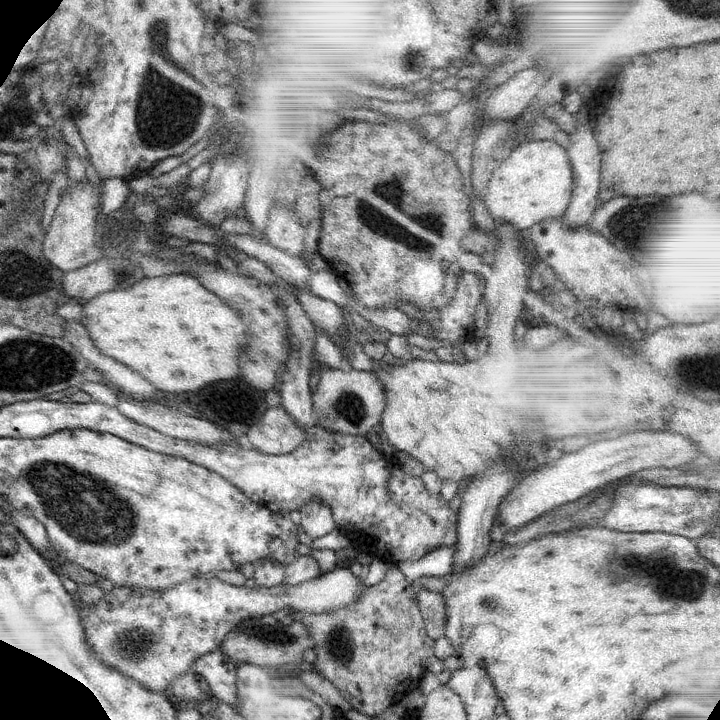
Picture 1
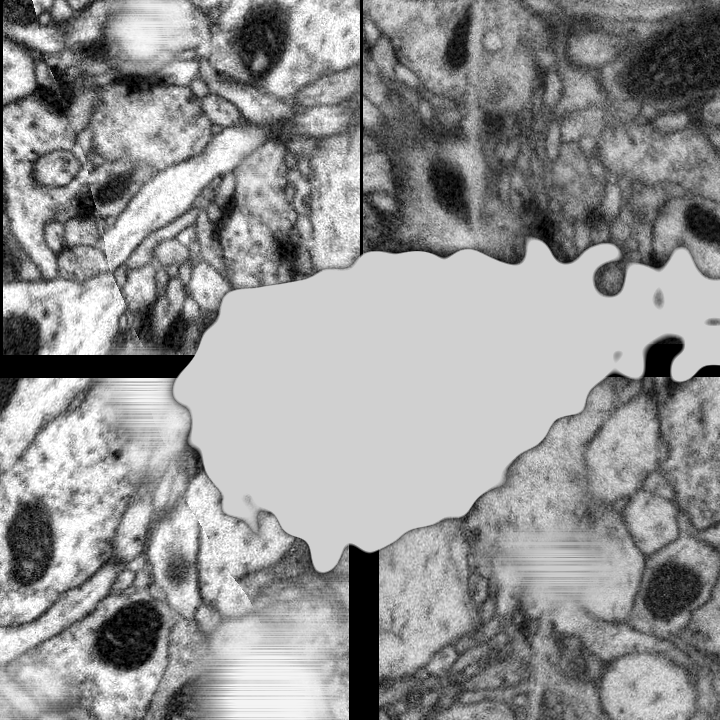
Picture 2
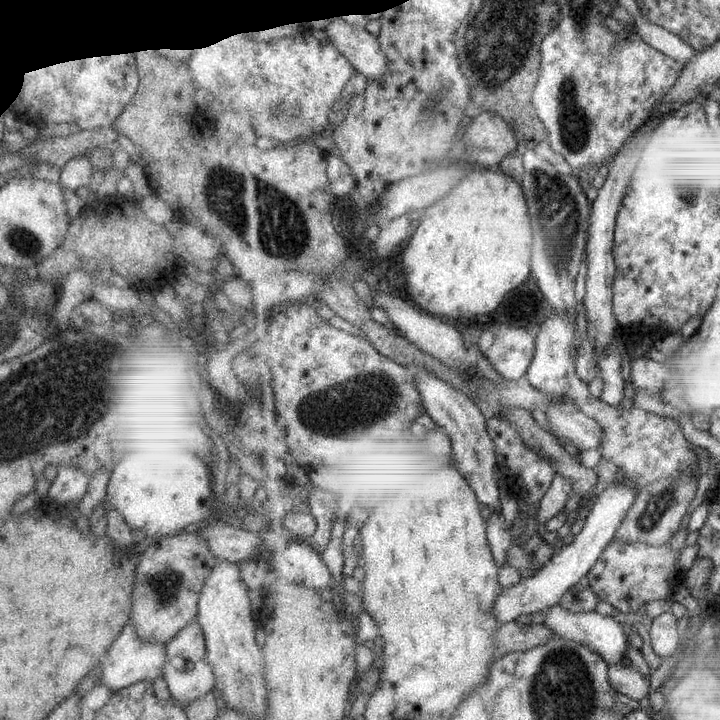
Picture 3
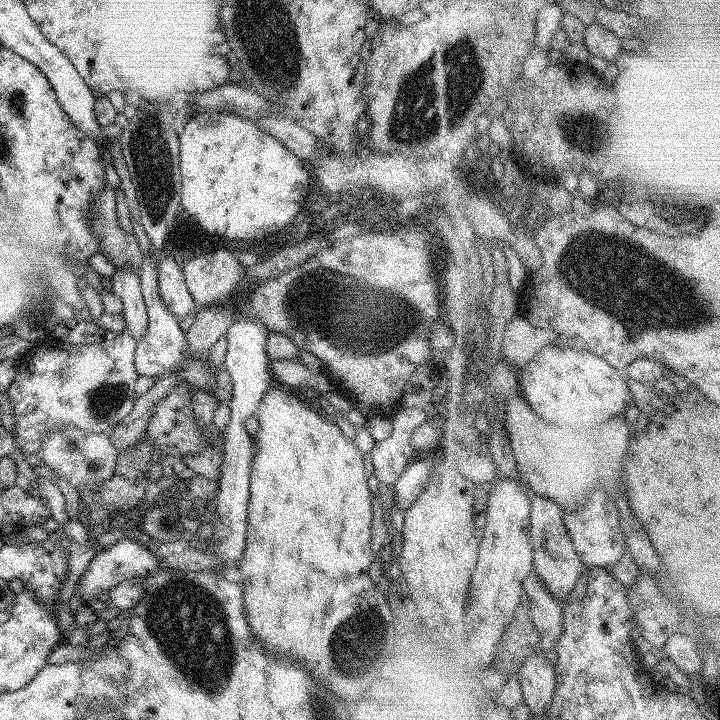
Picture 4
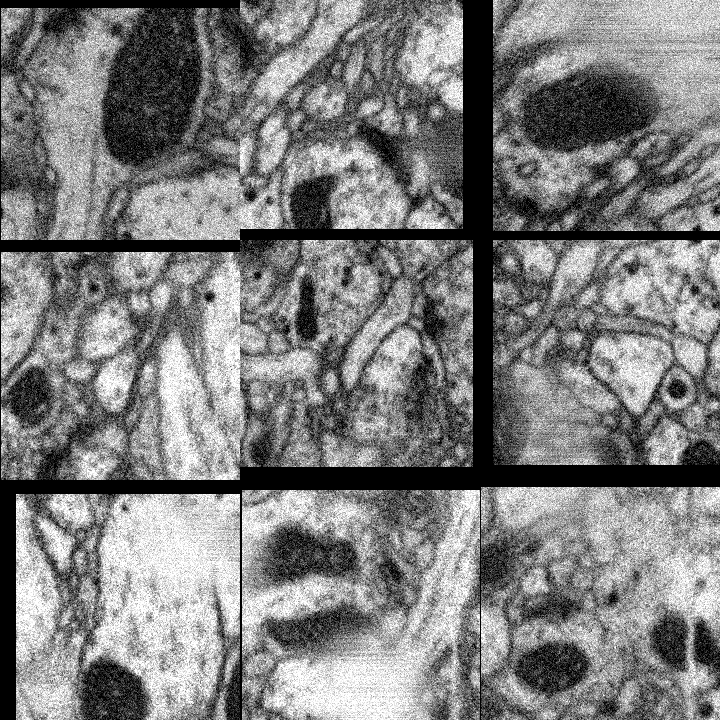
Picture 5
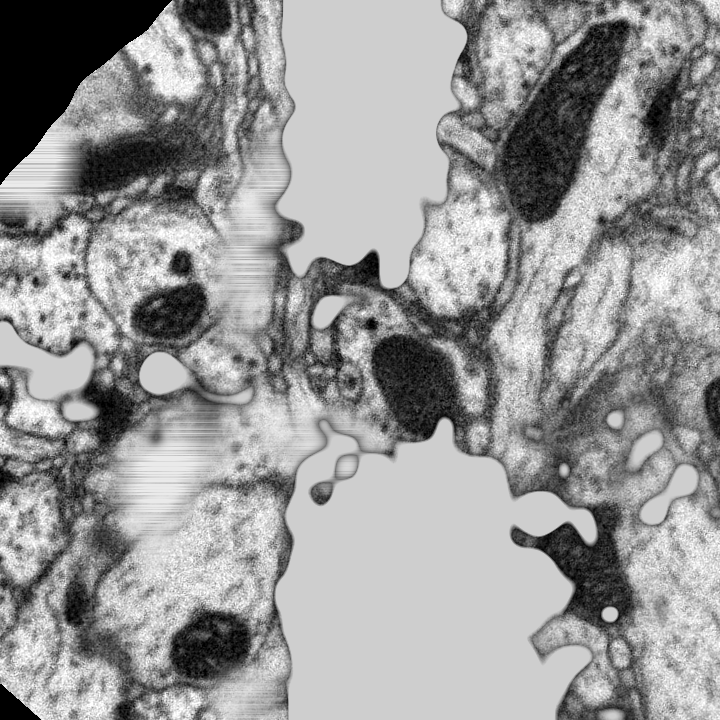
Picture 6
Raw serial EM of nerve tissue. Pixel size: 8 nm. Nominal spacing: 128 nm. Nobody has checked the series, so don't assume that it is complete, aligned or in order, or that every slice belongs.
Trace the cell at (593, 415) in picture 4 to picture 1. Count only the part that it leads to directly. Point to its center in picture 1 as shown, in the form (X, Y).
(533, 184)

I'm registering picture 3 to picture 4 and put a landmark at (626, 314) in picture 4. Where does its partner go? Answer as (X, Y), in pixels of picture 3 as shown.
(77, 426)

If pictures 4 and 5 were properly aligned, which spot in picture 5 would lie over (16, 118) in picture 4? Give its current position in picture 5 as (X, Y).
(404, 389)

